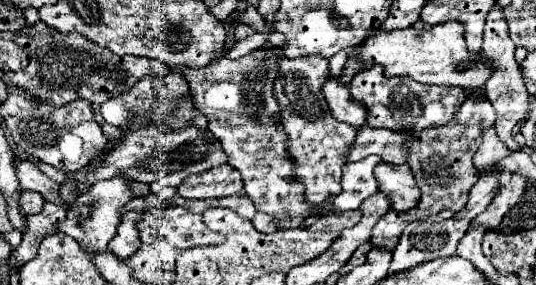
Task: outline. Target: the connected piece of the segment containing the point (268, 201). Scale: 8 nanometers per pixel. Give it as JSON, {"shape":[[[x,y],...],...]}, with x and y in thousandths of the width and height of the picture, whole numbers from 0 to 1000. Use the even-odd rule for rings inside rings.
{"shape":[[[476,172],[450,207],[412,200],[409,214],[401,214],[401,228],[390,235],[323,246],[349,277],[364,312],[364,340],[360,340],[364,375],[375,396],[382,396],[382,411],[390,418],[390,460],[401,467],[401,481],[412,495],[416,530],[427,551],[427,579],[450,607],[450,628],[457,642],[457,677],[476,712],[476,733],[509,754],[517,768],[517,804],[550,804],[565,789],[584,719],[569,698],[569,649],[547,628],[550,572],[535,537],[535,467],[524,439],[521,361],[509,333],[509,291],[513,270],[521,263],[521,207],[524,207],[521,186],[506,186],[498,172]]]}

